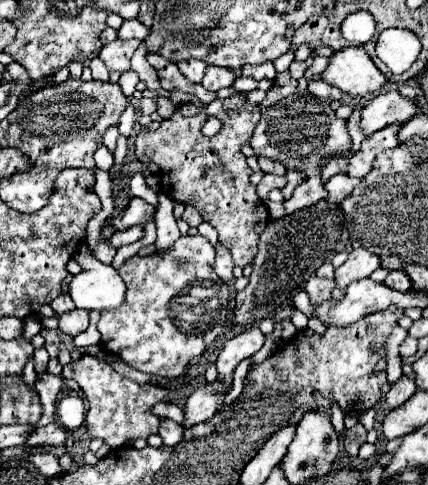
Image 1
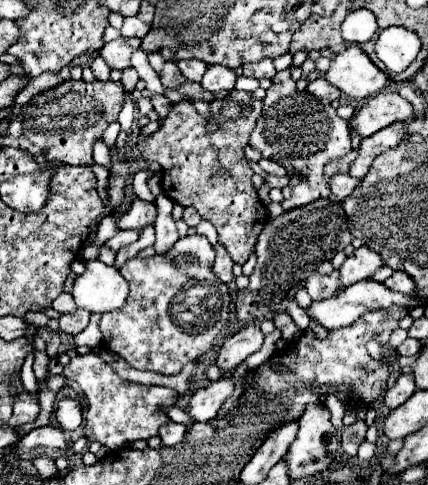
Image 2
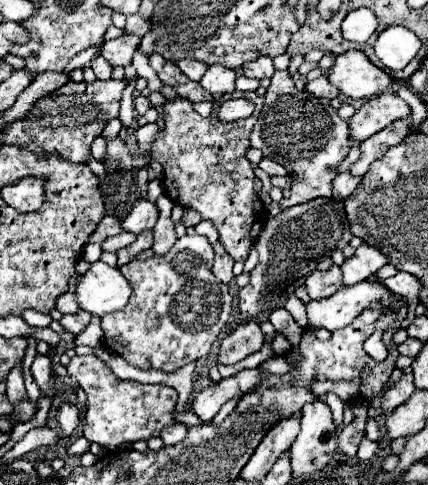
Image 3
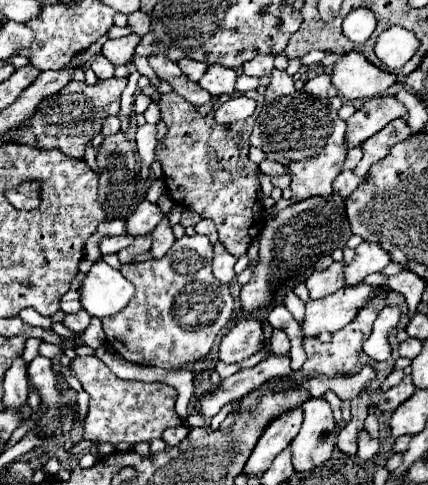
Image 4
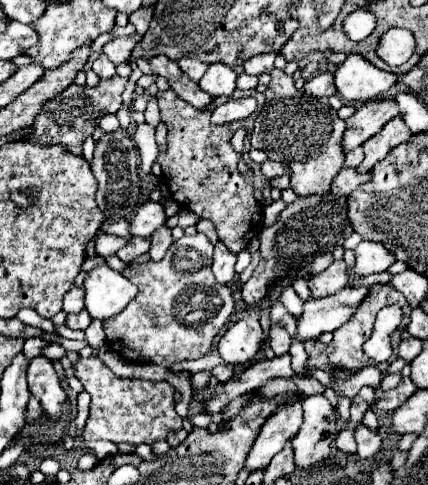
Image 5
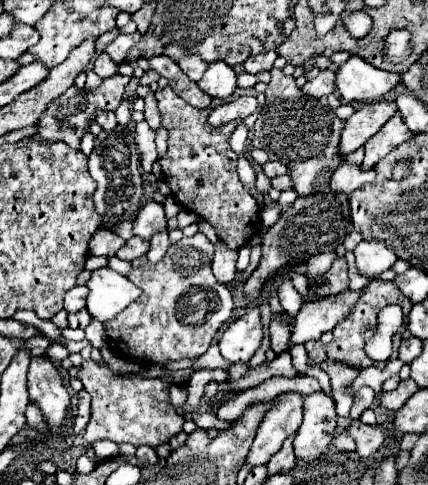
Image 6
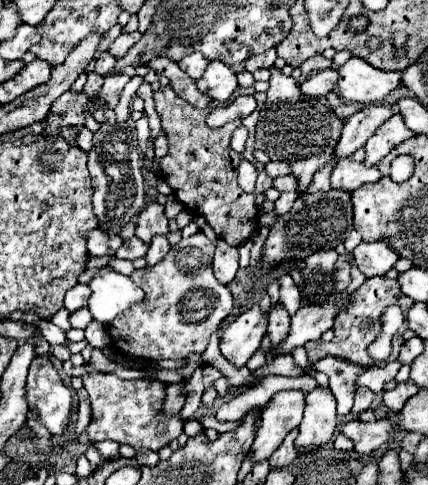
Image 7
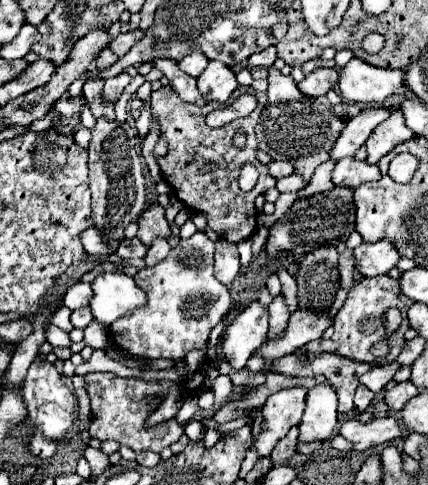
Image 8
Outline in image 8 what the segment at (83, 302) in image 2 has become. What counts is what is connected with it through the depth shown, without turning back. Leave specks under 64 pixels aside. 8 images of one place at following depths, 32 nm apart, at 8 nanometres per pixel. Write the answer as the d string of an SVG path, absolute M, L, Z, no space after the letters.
M100 274L92 282L92 290L92 314L106 328L110 328L120 316L148 304L146 292L126 274Z

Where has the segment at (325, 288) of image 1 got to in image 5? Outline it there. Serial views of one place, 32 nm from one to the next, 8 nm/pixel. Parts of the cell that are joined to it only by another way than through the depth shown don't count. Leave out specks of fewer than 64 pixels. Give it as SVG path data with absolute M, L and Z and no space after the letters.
M334 260L328 270L324 270L318 276L312 276L308 282L308 288L312 290L314 298L324 298L328 294L336 294L346 286L348 286L348 274L346 274L344 260Z

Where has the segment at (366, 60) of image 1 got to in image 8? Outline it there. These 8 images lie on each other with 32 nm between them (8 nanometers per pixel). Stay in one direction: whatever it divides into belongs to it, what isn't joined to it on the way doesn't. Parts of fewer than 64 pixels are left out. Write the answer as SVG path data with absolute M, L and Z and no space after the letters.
M352 58L340 74L338 86L348 102L382 104L404 84L406 70L380 70L360 58Z

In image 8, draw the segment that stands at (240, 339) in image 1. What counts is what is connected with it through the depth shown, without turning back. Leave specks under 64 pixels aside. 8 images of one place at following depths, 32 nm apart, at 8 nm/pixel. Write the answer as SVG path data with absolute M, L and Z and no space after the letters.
M250 302L222 336L226 360L234 370L242 370L252 352L268 338L268 308L260 302Z

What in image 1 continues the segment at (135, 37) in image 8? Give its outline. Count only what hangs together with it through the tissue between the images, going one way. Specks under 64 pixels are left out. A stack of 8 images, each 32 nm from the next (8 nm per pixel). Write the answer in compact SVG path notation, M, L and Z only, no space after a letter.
M118 38L110 44L106 44L98 56L104 60L104 64L108 66L110 72L114 72L114 70L126 72L126 70L130 70L130 58L138 46L140 46L140 40L120 40Z

